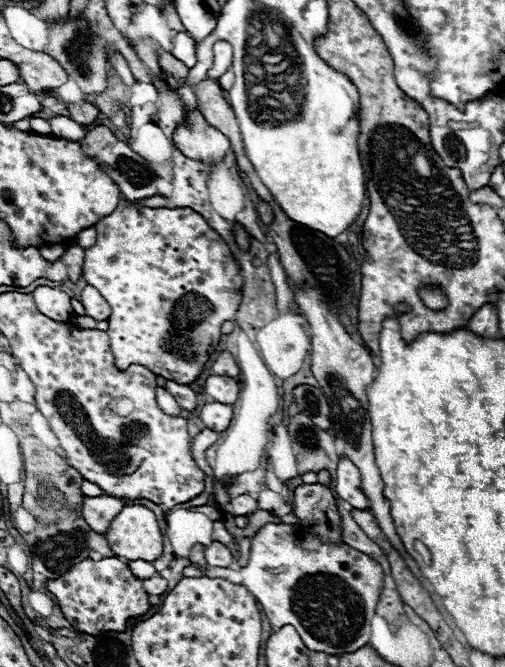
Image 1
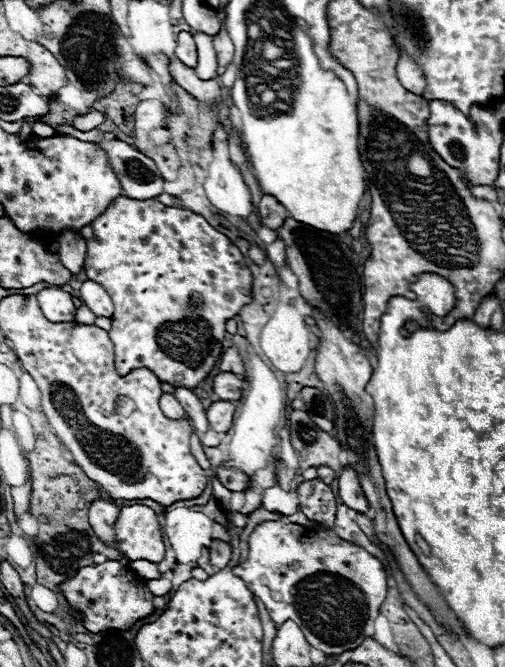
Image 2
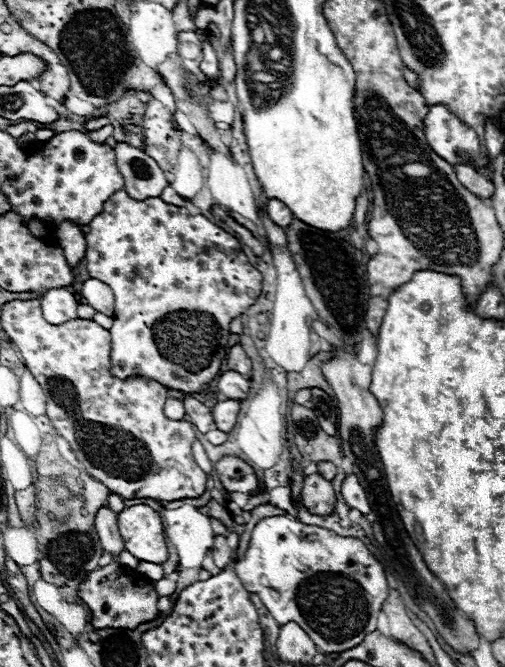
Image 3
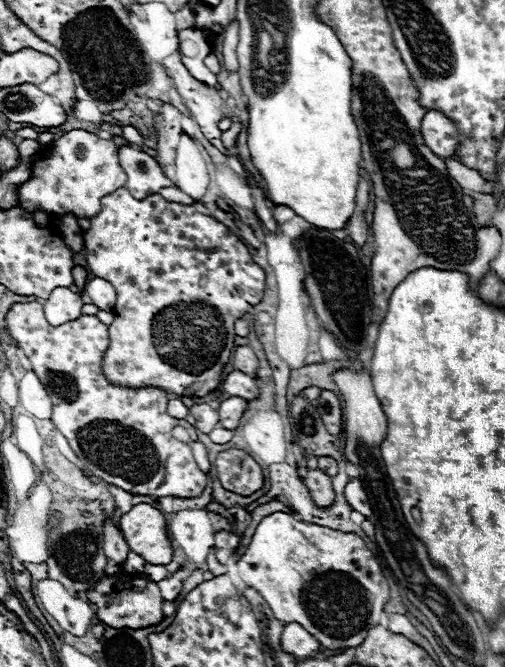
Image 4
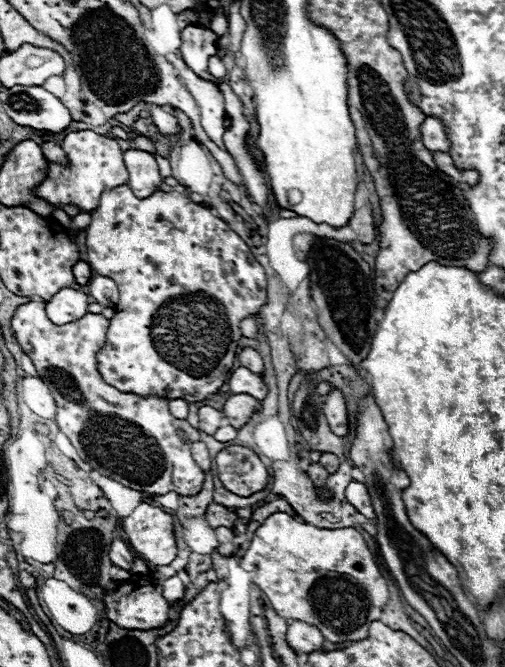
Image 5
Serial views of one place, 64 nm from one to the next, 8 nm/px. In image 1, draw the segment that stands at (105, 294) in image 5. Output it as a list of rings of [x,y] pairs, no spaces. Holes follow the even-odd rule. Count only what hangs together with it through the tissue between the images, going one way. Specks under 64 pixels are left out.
[[[86,286],[82,290],[82,294],[80,294],[80,302],[82,302],[84,310],[86,310],[86,316],[90,316],[90,318],[94,318],[98,322],[100,320],[108,320],[110,306],[108,306],[108,302],[102,298],[102,294],[96,288]]]

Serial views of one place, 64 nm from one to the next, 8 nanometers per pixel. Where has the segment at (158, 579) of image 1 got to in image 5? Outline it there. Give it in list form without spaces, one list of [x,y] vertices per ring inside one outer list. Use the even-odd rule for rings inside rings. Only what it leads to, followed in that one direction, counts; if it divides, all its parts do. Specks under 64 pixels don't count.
[[[178,576],[168,578],[168,580],[162,584],[162,588],[164,588],[164,598],[166,598],[168,602],[180,600],[180,598],[184,596],[184,584],[182,584],[182,580],[180,580]]]

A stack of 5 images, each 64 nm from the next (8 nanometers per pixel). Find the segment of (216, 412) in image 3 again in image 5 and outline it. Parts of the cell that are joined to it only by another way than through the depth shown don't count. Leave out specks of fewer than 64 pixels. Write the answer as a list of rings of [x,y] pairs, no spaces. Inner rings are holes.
[[[234,394],[234,396],[230,396],[226,400],[222,414],[224,414],[224,418],[226,418],[226,422],[230,426],[242,428],[258,406],[260,406],[260,402],[256,398],[252,398],[252,396],[248,396],[248,394]]]

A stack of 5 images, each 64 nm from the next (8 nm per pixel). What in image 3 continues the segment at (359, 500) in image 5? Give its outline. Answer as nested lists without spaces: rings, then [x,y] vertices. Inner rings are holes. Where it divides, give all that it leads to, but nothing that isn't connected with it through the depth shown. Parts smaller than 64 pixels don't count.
[[[348,474],[344,478],[344,484],[342,484],[340,494],[342,494],[344,502],[350,508],[360,510],[362,514],[368,514],[370,512],[370,504],[368,504],[368,498],[366,498],[366,492],[364,492],[364,488],[360,486],[360,482],[358,482],[358,478],[354,474]]]

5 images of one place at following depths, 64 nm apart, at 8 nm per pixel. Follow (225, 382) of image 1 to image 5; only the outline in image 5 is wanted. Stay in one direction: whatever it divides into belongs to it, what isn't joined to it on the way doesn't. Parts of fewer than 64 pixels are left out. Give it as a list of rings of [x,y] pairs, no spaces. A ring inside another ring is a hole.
[[[236,368],[228,378],[230,392],[244,392],[248,396],[256,396],[256,400],[262,400],[266,396],[266,384],[262,382],[260,374],[254,374],[246,368]]]

